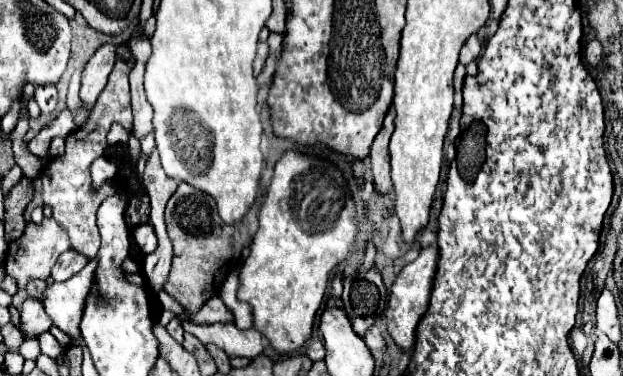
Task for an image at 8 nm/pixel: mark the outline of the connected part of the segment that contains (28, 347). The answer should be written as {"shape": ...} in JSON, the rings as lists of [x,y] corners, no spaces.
{"shape":[[[24,339],[24,345],[20,345],[20,355],[24,359],[36,359],[38,353],[40,353],[38,341],[36,339]]]}

